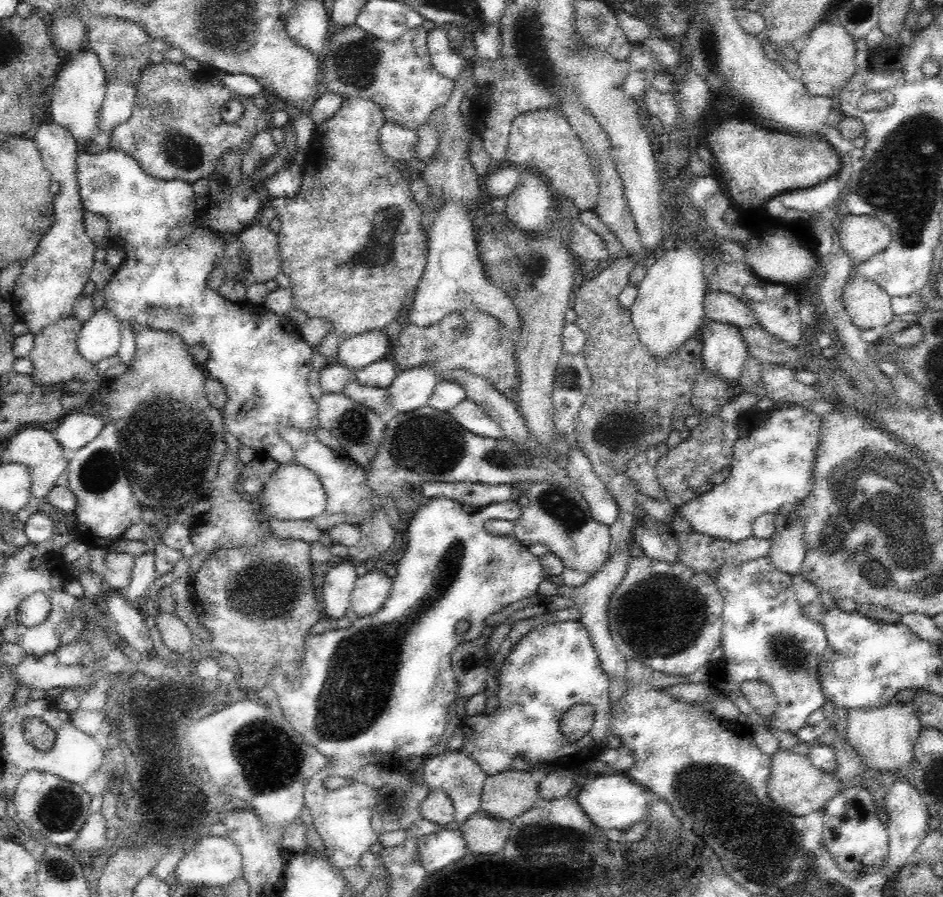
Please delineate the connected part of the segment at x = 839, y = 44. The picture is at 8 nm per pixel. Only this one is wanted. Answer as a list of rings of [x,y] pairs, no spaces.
[[[827,18],[812,29],[798,46],[799,79],[802,80],[808,94],[812,96],[832,96],[855,74],[856,41],[844,25],[832,24]]]

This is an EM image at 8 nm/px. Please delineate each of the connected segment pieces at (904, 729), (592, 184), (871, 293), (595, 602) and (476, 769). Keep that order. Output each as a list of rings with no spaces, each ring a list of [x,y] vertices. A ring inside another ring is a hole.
[[[888,703],[884,706],[879,706],[875,709],[850,709],[848,713],[848,720],[845,730],[845,735],[847,738],[847,742],[850,743],[850,746],[858,753],[858,756],[860,756],[860,759],[864,761],[864,765],[866,765],[866,768],[870,768],[870,770],[876,770],[878,773],[886,773],[889,770],[894,770],[897,772],[900,772],[903,777],[900,777],[900,779],[906,779],[909,775],[909,772],[911,771],[911,766],[914,764],[914,745],[916,744],[916,741],[918,740],[918,737],[920,736],[920,733],[922,732],[922,723],[920,722],[920,717],[917,711],[917,708],[915,707],[915,704],[912,703]]]
[[[533,110],[516,117],[509,131],[505,159],[520,172],[543,174],[549,180],[555,198],[568,196],[578,211],[594,211],[598,202],[598,177],[592,169],[586,149],[582,147],[572,125],[560,115],[560,110]]]
[[[852,275],[844,285],[841,301],[852,324],[860,330],[883,328],[891,320],[892,297],[866,277]]]
[[[622,550],[620,554],[614,554],[612,558],[609,557],[602,565],[602,568],[589,577],[584,584],[576,587],[560,584],[557,588],[558,594],[574,599],[576,603],[575,608],[580,612],[579,621],[588,631],[588,636],[594,645],[594,649],[596,649],[604,672],[608,676],[618,678],[621,681],[624,681],[627,658],[618,650],[614,639],[612,639],[612,635],[610,635],[610,627],[608,626],[608,602],[610,602],[610,597],[614,590],[616,590],[616,586],[622,582],[626,570],[628,570],[628,560],[630,559],[631,553],[629,550]]]
[[[444,750],[443,753],[426,760],[423,771],[423,782],[431,789],[442,789],[452,799],[454,805],[453,820],[458,824],[461,825],[470,817],[470,814],[480,808],[486,774],[468,754],[462,751]]]

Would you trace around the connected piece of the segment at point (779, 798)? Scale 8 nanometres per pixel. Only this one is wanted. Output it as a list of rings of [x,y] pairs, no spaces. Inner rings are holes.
[[[778,749],[771,756],[770,776],[767,782],[769,797],[793,816],[804,817],[824,809],[826,803],[842,790],[842,786],[841,780],[838,780],[833,773],[816,768],[807,755],[796,754],[791,749]]]

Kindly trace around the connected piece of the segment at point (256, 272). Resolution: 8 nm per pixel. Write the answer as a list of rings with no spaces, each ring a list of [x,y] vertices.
[[[254,219],[238,232],[241,248],[248,255],[246,261],[246,284],[265,283],[281,271],[282,257],[277,234],[269,225],[262,225]]]

